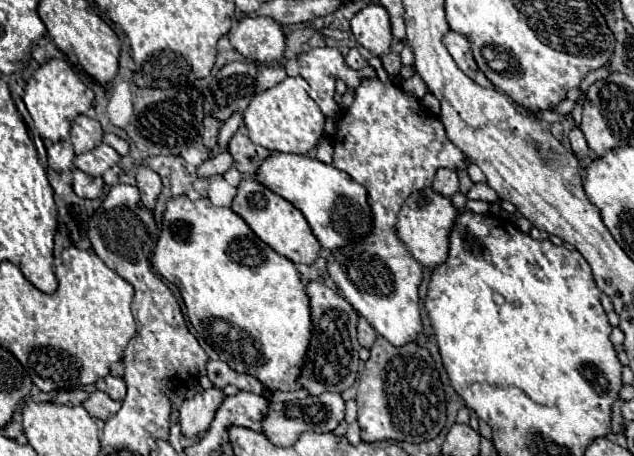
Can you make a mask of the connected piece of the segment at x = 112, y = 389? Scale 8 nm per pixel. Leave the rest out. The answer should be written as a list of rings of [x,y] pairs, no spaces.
[[[107,375],[107,377],[105,377],[105,385],[107,385],[105,393],[107,393],[111,399],[115,399],[115,401],[121,401],[121,399],[125,397],[125,381],[123,381],[121,377]]]

